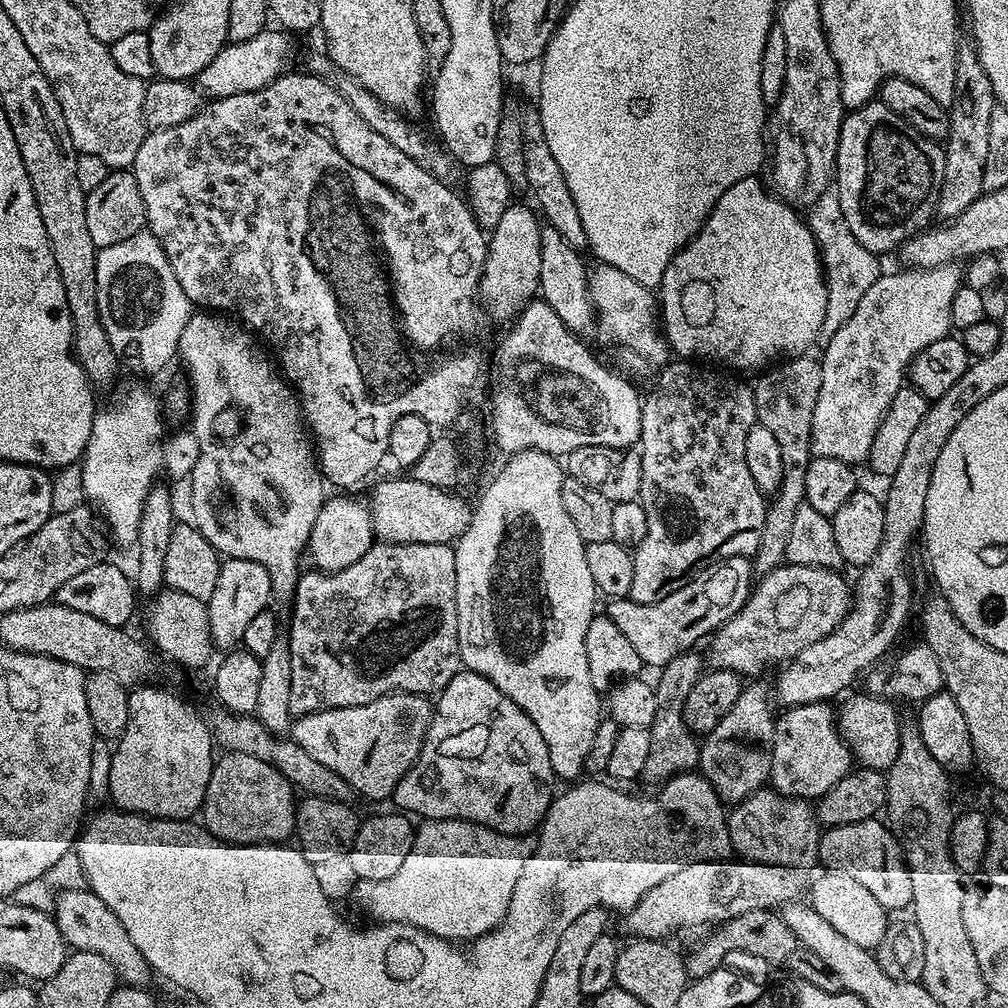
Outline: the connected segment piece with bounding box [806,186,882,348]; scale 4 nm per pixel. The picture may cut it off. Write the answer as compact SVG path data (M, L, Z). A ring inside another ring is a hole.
M834 186L827 187L809 207L806 223L820 250L821 269L827 282L826 313L815 343L817 347L823 348L845 324L846 319L854 314L859 302L862 302L863 295L881 276L882 268L878 264L879 257L866 250L851 233L845 215L842 214L842 204Z

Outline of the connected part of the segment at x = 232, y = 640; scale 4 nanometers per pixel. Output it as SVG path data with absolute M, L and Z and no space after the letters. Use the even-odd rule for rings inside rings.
M226 558L220 565L218 583L208 606L208 634L217 649L232 650L243 641L246 626L272 600L269 572L261 563L250 559Z

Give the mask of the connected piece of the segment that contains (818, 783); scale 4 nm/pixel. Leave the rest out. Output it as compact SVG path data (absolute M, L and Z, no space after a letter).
M828 702L819 704L800 704L797 708L788 708L776 716L776 729L772 739L772 761L768 775L771 787L784 796L794 796L805 802L819 801L843 776L854 768L851 748L844 742L838 727L838 716Z

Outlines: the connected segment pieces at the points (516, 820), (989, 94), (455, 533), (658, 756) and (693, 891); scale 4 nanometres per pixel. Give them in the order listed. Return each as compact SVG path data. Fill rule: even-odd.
M461 670L438 693L432 725L428 727L420 757L402 782L398 782L390 800L397 804L393 805L401 813L424 820L468 820L507 836L524 836L535 833L544 823L544 815L554 799L552 784L550 754L546 742L542 742L542 734L538 734L538 726L534 726L532 719L514 701L506 698L494 682L477 672Z
M968 42L961 43L956 50L954 102L948 108L948 135L943 145L942 190L936 203L936 216L941 221L961 216L966 206L986 191L982 174L986 170L986 154L990 154L990 114L994 114L996 107L994 86L990 86L990 78L986 78L986 70L982 70L975 47Z
M411 478L384 480L372 492L370 499L373 533L386 544L452 544L470 526L473 505L467 504L455 491L438 486L426 486Z
M689 650L682 653L665 664L659 671L658 682L655 683L655 702L657 707L654 714L654 722L649 728L650 745L646 763L643 766L643 779L663 783L672 776L677 776L682 772L691 771L699 765L700 747L699 741L685 724L684 706L686 697L693 689L693 684L697 682L700 675L704 672L703 659L696 655L695 651ZM668 760L676 760L674 764L668 764Z
M729 858L726 860L699 860L693 864L687 864L682 866L682 870L678 870L678 874L670 874L670 878L666 878L666 882L658 882L658 886L654 886L654 890L650 890L644 895L638 902L638 906L634 906L628 912L623 913L622 920L624 920L624 928L629 932L629 937L639 938L642 940L663 940L667 941L668 936L672 936L675 932L684 932L687 928L704 928L707 924L714 924L712 926L720 926L725 920L733 920L738 918L742 914L750 914L754 910L762 910L763 912L770 912L773 910L779 910L783 904L789 904L791 900L799 900L805 895L806 892L806 880L804 884L803 871L787 868L786 866L774 866L773 864L757 864L751 860L745 860L743 858Z

